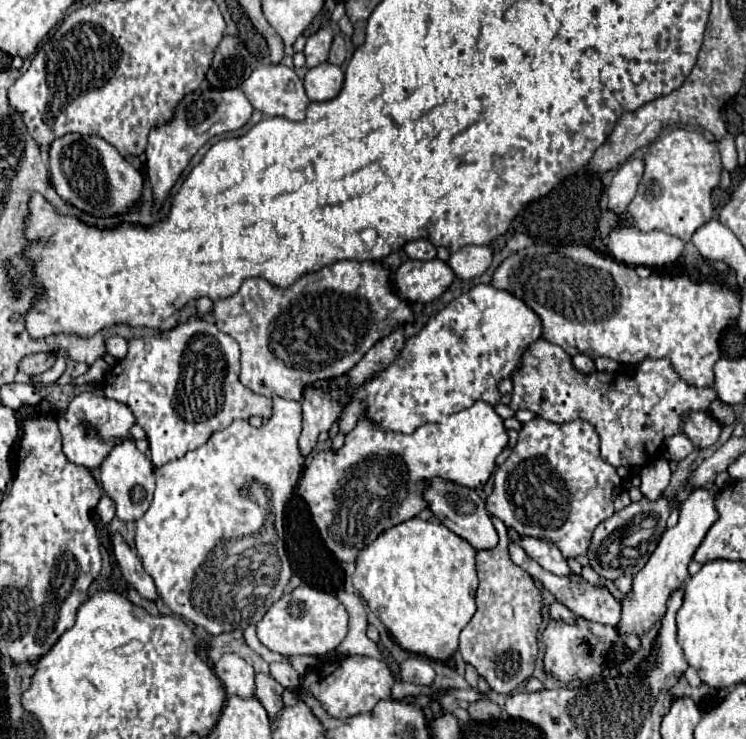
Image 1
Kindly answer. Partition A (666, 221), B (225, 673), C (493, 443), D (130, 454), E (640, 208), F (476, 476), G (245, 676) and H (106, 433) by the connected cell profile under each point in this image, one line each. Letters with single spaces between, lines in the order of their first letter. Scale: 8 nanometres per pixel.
A E
B G
C F
D
H

